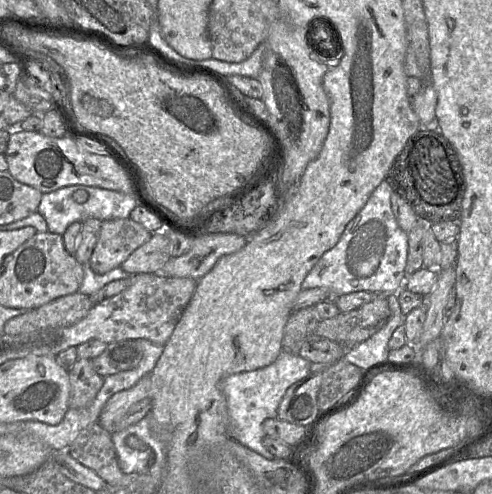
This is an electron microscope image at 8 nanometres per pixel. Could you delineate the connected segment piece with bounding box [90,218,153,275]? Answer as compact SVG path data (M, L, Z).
M130 218L103 221L90 267L100 275L120 267L137 248L151 239L152 234Z

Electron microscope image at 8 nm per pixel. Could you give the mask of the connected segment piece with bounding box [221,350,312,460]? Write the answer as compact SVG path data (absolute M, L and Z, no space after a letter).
M282 350L278 358L266 367L226 377L221 389L229 415L230 437L263 458L277 459L263 444L263 423L267 419L277 418L279 404L287 389L312 373L311 366L312 363L299 354Z

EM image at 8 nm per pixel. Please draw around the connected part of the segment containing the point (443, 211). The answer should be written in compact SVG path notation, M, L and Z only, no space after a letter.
M418 131L397 156L385 180L412 207L423 223L459 222L465 193L462 166L457 153L441 133Z

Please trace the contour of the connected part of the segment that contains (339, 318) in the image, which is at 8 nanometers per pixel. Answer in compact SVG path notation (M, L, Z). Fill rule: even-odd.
M377 294L371 302L355 310L339 313L334 318L322 319L315 334L343 344L344 347L352 347L379 331L389 316L387 295Z

